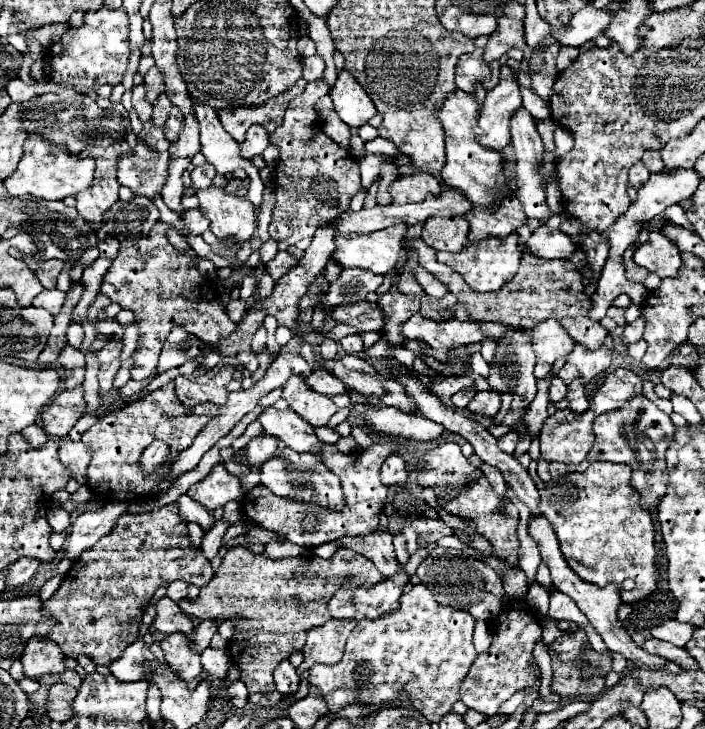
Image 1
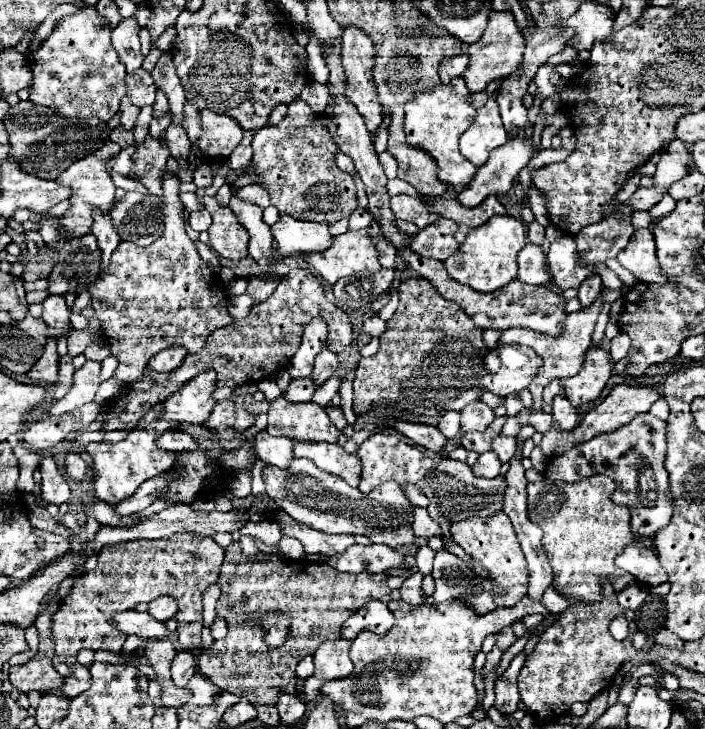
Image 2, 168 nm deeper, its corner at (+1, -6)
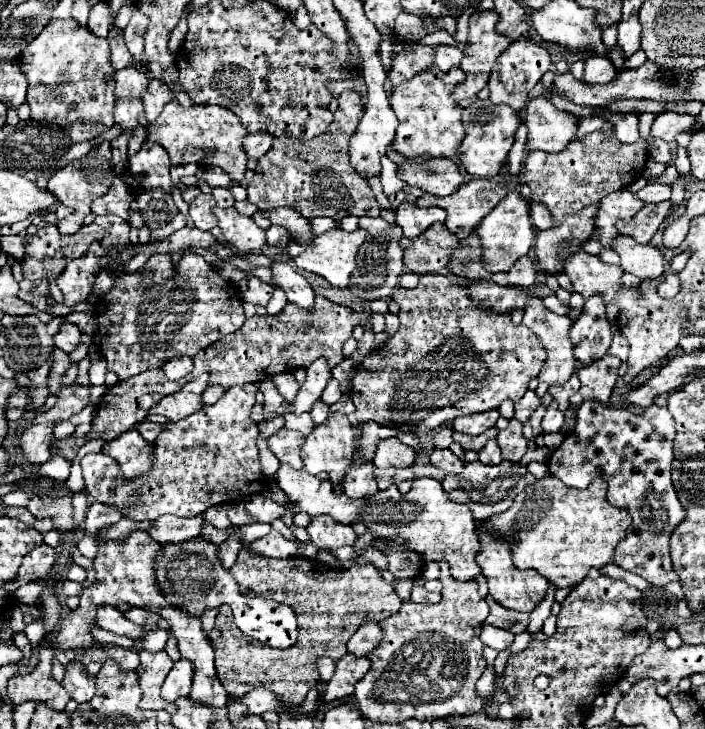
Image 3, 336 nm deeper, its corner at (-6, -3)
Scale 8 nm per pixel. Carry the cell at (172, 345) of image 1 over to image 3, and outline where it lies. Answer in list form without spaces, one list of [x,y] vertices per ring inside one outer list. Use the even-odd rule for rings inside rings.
[[[182,356],[180,360],[170,360],[168,364],[164,364],[164,374],[168,380],[180,380],[180,378],[188,376],[192,372],[192,368],[194,368],[192,358]]]

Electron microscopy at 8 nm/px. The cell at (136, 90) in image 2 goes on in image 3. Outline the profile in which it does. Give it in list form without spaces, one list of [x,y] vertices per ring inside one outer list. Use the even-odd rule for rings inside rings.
[[[128,66],[122,70],[116,70],[116,84],[114,84],[114,96],[136,96],[140,98],[148,86],[148,78],[142,70]]]

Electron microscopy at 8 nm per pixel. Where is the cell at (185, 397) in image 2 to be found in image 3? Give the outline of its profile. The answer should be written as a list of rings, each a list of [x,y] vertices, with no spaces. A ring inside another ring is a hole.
[[[202,374],[200,378],[194,378],[190,382],[186,382],[178,392],[164,396],[158,404],[154,404],[150,408],[150,414],[160,414],[166,416],[168,420],[176,422],[182,418],[188,418],[192,412],[200,410],[202,404],[202,392],[208,386],[208,374]]]

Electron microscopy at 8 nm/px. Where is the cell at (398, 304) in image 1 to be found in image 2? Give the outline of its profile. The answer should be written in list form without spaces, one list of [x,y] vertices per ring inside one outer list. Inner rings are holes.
[[[421,277],[405,279],[399,285],[399,307],[387,321],[387,331],[379,337],[379,351],[369,359],[361,359],[355,371],[355,413],[387,409],[433,417],[445,411],[461,411],[487,389],[501,397],[527,389],[541,367],[541,357],[533,349],[515,343],[487,351],[481,333],[479,327],[471,327],[471,319],[461,307],[437,295],[429,281]],[[451,327],[459,331],[455,333],[459,337],[457,345],[449,339],[453,337]]]

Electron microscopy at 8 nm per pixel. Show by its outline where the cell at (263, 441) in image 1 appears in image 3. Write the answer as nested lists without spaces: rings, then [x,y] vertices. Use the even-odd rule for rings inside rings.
[[[282,428],[278,434],[268,438],[268,446],[274,452],[274,456],[280,462],[290,464],[296,470],[304,466],[302,458],[300,458],[302,444],[304,444],[304,436],[300,432],[296,432],[296,430],[288,430],[288,428]]]

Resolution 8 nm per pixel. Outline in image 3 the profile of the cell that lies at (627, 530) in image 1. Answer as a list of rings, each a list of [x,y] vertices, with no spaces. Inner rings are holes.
[[[546,476],[526,486],[506,512],[476,522],[476,528],[488,528],[508,538],[518,570],[534,568],[556,588],[576,586],[588,576],[590,568],[602,568],[612,562],[616,544],[626,536],[632,524],[628,512],[612,508],[612,504],[606,502],[606,493],[607,483],[601,479],[586,489],[574,490],[560,484],[556,476]],[[514,536],[518,540],[514,540]]]

